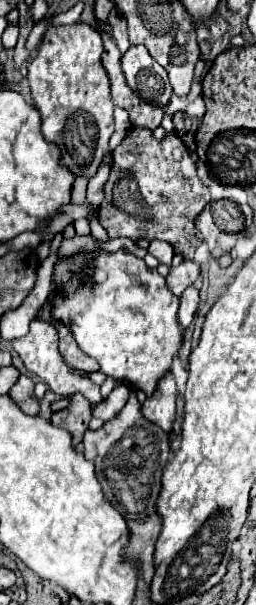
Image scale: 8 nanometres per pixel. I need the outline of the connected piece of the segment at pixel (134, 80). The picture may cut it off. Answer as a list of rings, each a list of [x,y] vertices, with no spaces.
[[[144,45],[130,47],[122,55],[122,71],[128,87],[146,103],[156,107],[166,107],[172,97],[172,87],[168,83],[168,73],[150,57]]]

